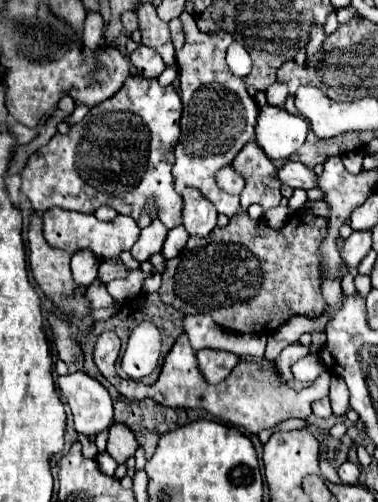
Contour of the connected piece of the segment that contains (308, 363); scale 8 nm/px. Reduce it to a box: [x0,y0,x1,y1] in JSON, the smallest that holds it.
[291,354,327,384]

